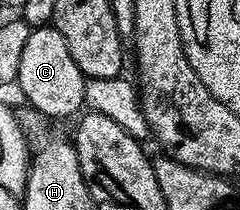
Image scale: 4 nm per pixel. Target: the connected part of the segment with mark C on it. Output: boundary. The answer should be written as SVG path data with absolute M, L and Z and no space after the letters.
M54 26L31 29L25 42L25 50L21 53L17 88L23 91L24 98L41 115L52 116L55 120L63 120L71 115L74 117L84 107L87 82L88 79L77 66L77 62L73 62L73 54L69 54L69 45L65 43L61 30Z

